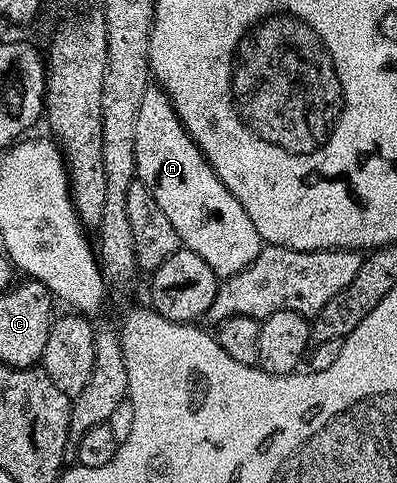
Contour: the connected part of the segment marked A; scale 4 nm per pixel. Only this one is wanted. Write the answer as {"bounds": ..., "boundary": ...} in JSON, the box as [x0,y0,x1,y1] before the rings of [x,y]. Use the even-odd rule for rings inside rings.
{"bounds":[136,88,264,279],"boundary":[[[161,88],[146,89],[144,100],[140,100],[140,112],[136,120],[136,168],[138,169],[137,181],[145,184],[152,192],[152,196],[156,196],[156,204],[160,204],[164,216],[172,220],[172,228],[176,228],[183,247],[203,258],[214,269],[219,279],[232,277],[236,272],[248,268],[252,260],[256,260],[264,243],[256,232],[248,212],[240,204],[240,200],[236,200],[236,196],[228,192],[220,176],[216,176],[209,160],[202,155],[202,149],[194,143],[194,138],[178,119],[174,103]]]}

